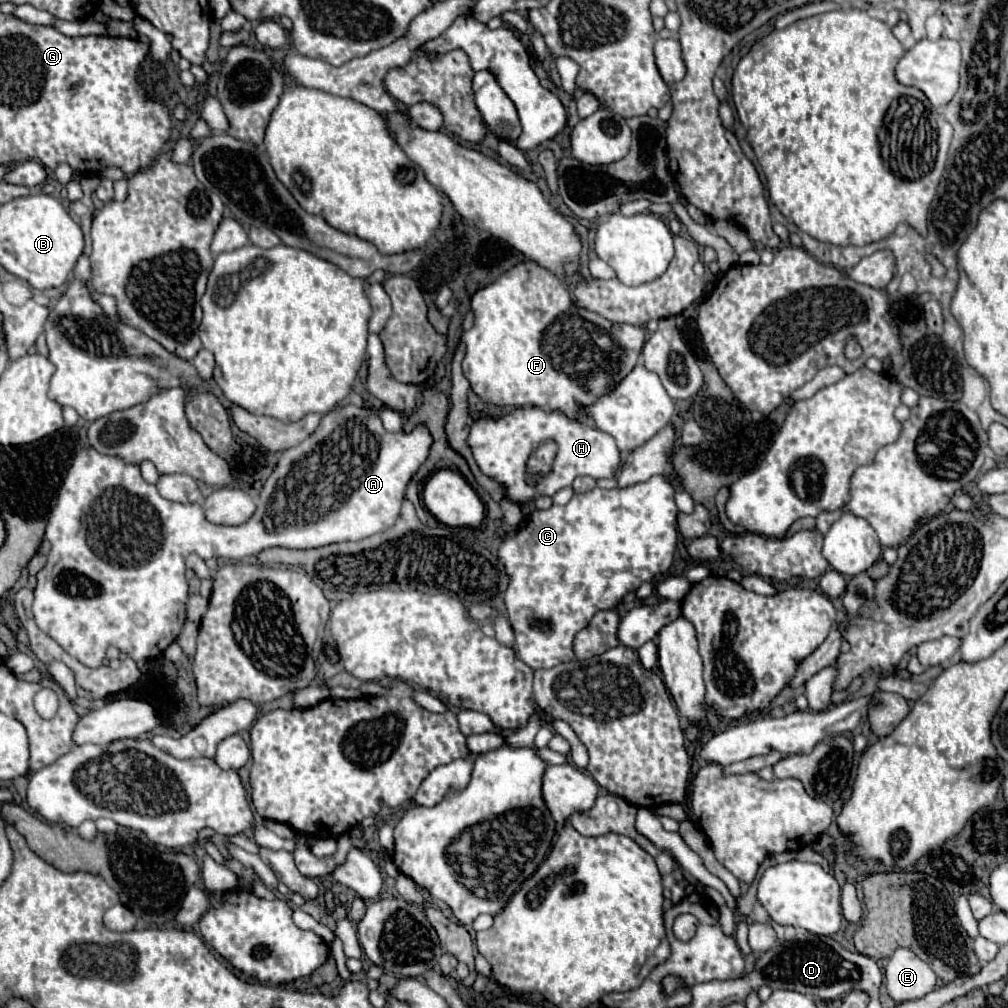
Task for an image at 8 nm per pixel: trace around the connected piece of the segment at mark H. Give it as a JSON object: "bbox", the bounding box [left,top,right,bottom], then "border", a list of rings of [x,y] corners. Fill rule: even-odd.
{"bbox":[468,408,620,504],"border":[[[516,408],[498,420],[476,420],[468,436],[468,446],[482,474],[504,486],[504,496],[516,504],[528,504],[540,496],[554,496],[560,488],[570,486],[576,476],[592,476],[596,480],[612,478],[620,464],[620,452],[610,434],[584,426],[566,414],[544,412],[542,408]],[[548,440],[558,444],[552,468],[546,474],[532,474],[534,484],[530,484],[528,460]]]}

